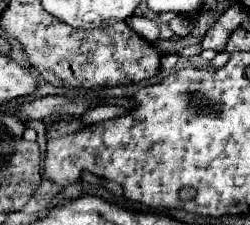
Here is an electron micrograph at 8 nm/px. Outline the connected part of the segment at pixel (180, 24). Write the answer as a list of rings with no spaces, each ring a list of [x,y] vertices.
[[[177,16],[169,21],[169,26],[175,35],[184,37],[192,31],[194,22],[188,20],[188,18]]]

